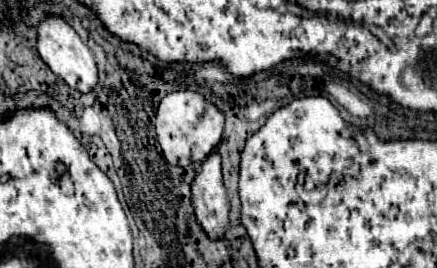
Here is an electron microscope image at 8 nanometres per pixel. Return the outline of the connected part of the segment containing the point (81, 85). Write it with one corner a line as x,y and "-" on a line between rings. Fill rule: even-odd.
49,17
49,19
45,19
39,25
37,49
39,49
41,59
49,65
49,69
57,77
61,77
69,87
73,87
73,89
77,89
81,93
89,93
97,85
99,75
97,75
95,59
93,59
89,47
83,45
81,37
75,33
75,29
65,19
61,19
61,17

